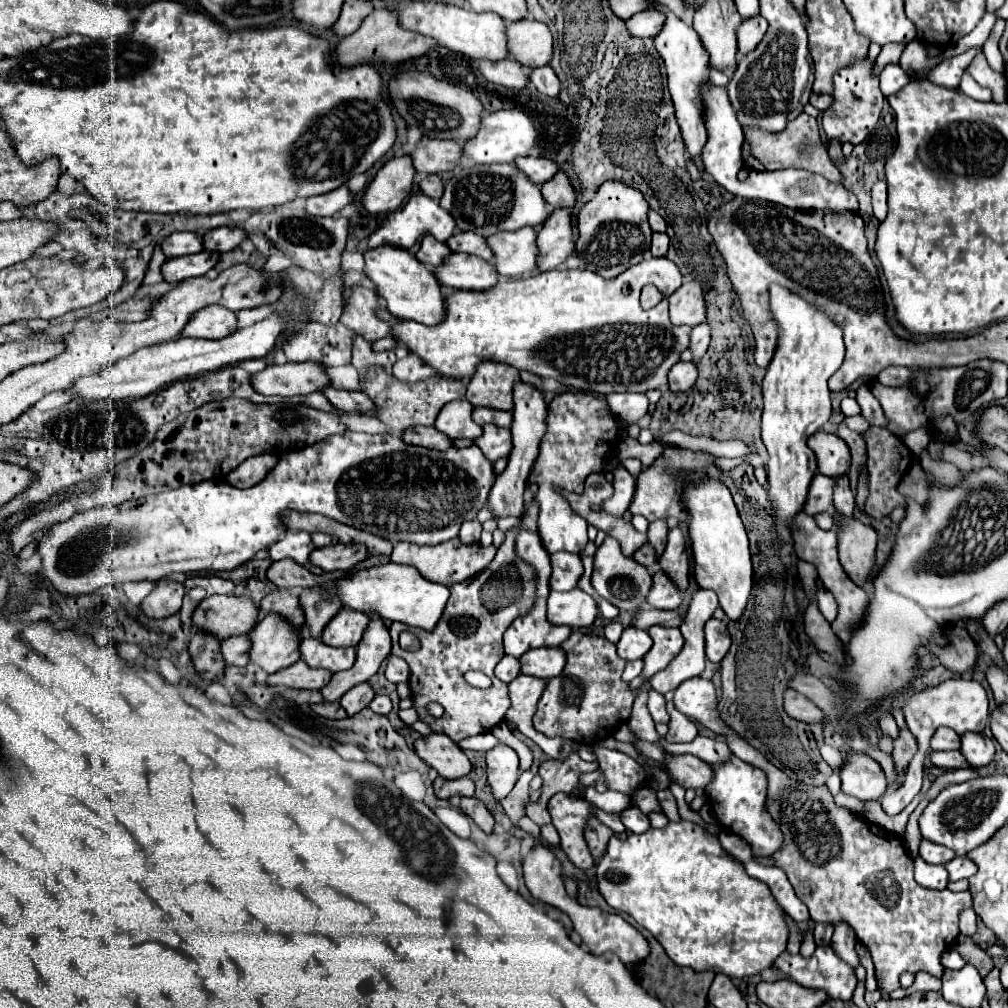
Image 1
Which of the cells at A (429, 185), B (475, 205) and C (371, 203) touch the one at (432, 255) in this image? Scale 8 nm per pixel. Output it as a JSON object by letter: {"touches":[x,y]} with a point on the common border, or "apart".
{"A":"apart","B":"apart","C":"apart"}

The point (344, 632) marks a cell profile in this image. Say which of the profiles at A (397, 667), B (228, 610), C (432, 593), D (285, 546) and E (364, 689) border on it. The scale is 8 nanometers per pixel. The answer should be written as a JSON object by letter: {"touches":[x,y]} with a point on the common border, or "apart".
{"A":"apart","B":"apart","C":{"touches":[356,610]},"D":"apart","E":"apart"}

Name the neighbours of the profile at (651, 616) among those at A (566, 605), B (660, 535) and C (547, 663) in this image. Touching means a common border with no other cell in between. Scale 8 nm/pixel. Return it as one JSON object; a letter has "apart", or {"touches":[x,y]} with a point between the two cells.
{"A":"apart","B":"apart","C":"apart"}

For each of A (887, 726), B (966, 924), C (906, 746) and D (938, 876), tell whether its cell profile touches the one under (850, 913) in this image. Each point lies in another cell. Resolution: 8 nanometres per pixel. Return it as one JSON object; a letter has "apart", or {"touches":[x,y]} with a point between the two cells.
{"A":"apart","B":{"touches":[959,916]},"C":"apart","D":{"touches":[920,884]}}

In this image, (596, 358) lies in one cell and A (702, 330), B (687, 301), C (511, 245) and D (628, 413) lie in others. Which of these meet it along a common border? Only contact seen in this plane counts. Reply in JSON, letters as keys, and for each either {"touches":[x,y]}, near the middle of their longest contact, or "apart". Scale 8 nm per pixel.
{"A":{"touches":[688,337]},"B":{"touches":[668,310]},"C":{"touches":[520,277]},"D":{"touches":[624,392]}}

